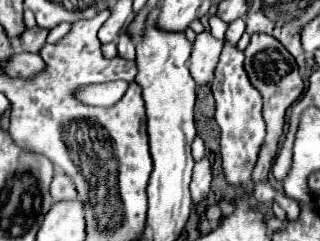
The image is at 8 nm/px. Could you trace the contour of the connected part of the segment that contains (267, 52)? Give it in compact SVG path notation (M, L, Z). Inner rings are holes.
M253 34L251 36L251 44L247 46L245 50L245 70L251 78L251 84L261 90L261 96L263 96L263 118L267 122L267 136L265 136L265 142L263 142L263 148L261 148L261 154L259 154L259 162L253 170L253 196L259 203L267 203L270 201L277 202L285 212L287 212L287 220L297 220L299 218L299 204L291 198L287 198L285 194L279 194L274 189L267 176L271 172L271 166L273 166L273 160L275 160L275 154L277 154L277 144L279 144L279 138L283 134L283 126L285 126L285 112L287 108L301 96L303 92L303 80L299 76L299 68L295 64L295 58L287 52L287 48L273 36L269 34Z

